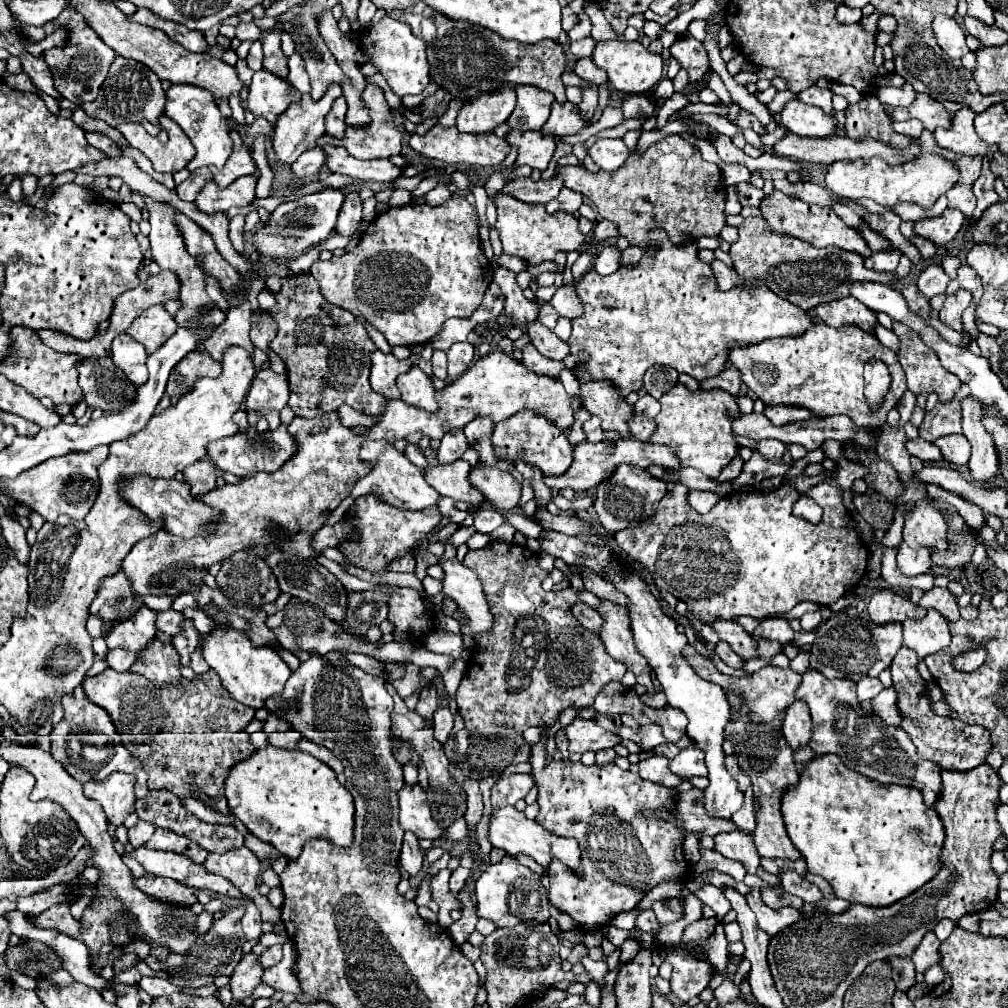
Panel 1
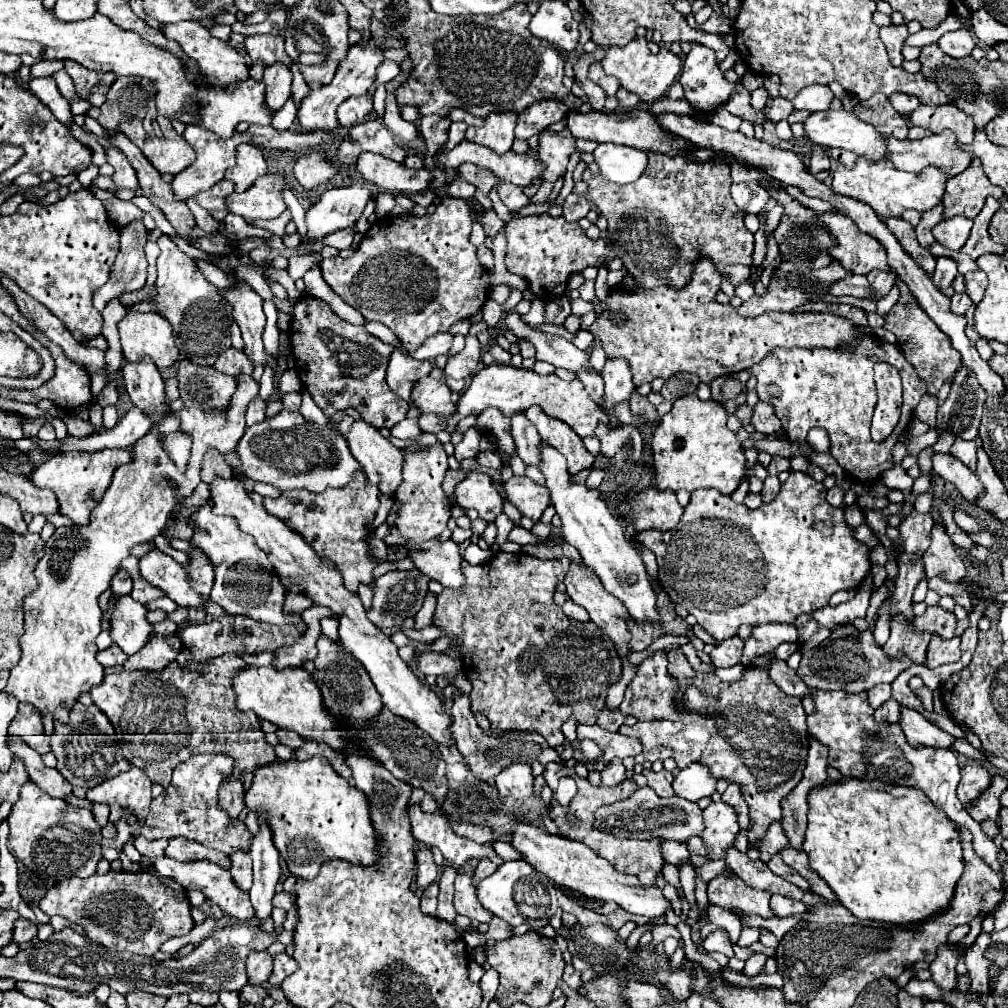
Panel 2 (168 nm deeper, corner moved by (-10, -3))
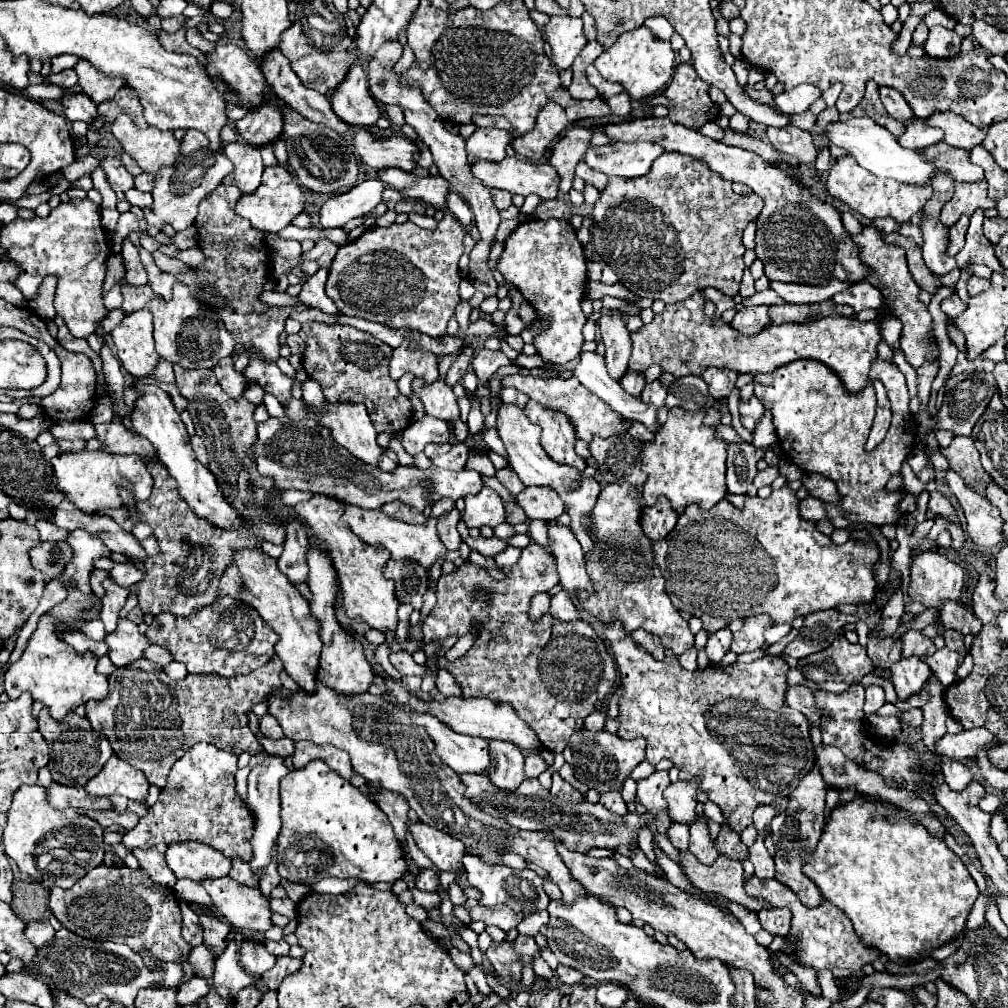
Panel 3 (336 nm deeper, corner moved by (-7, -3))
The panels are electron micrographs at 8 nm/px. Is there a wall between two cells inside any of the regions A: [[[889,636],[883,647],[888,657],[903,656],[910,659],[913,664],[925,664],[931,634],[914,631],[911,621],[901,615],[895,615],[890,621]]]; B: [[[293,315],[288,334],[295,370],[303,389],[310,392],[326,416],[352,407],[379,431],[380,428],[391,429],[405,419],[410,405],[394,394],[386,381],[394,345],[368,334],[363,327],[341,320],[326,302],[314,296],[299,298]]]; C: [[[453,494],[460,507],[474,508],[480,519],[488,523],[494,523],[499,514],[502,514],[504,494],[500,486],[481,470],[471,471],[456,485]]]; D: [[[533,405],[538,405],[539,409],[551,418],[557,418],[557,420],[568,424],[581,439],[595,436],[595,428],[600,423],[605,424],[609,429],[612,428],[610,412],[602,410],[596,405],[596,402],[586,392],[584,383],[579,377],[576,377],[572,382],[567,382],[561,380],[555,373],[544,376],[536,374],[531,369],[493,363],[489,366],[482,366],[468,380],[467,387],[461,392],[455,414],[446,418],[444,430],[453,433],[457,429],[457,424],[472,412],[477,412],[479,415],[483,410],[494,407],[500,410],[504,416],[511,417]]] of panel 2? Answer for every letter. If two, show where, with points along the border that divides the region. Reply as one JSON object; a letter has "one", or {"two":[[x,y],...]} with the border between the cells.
{"A":"one","B":"one","C":"one","D":"one"}

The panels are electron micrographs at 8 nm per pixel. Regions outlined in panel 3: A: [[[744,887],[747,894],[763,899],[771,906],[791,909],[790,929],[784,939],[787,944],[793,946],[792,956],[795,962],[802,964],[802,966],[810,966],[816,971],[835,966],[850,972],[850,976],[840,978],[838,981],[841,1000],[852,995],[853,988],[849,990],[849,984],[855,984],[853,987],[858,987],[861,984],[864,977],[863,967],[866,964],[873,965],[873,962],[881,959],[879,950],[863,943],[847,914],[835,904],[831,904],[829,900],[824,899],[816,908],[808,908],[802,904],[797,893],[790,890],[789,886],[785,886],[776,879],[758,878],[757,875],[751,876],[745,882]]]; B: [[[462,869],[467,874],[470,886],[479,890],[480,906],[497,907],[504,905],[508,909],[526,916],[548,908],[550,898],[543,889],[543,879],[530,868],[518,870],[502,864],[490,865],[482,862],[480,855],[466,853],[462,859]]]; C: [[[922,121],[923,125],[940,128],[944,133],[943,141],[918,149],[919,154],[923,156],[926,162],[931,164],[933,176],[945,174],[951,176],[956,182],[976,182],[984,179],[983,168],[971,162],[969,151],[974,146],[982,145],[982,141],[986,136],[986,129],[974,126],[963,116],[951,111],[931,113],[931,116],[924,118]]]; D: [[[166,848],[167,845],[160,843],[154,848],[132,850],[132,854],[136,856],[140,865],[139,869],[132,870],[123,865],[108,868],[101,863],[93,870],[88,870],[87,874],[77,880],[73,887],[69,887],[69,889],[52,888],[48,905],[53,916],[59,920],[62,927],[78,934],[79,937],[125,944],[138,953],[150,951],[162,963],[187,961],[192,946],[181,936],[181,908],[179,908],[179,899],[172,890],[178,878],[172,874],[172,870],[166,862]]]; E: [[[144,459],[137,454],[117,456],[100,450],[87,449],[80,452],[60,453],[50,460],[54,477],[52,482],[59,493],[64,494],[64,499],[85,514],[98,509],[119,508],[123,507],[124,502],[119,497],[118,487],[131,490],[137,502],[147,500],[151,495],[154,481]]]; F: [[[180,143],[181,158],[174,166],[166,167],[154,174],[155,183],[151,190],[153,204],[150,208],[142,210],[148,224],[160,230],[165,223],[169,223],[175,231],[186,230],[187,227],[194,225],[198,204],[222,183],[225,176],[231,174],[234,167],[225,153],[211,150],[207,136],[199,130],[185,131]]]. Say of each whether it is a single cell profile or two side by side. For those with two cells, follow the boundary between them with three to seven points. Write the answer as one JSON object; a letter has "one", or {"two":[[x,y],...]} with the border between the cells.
{"A":"one","B":"one","C":{"two":[[943,141],[956,147],[968,151]]},"D":{"two":[[140,866],[157,884],[162,883],[172,888]]},"E":"one","F":"one"}

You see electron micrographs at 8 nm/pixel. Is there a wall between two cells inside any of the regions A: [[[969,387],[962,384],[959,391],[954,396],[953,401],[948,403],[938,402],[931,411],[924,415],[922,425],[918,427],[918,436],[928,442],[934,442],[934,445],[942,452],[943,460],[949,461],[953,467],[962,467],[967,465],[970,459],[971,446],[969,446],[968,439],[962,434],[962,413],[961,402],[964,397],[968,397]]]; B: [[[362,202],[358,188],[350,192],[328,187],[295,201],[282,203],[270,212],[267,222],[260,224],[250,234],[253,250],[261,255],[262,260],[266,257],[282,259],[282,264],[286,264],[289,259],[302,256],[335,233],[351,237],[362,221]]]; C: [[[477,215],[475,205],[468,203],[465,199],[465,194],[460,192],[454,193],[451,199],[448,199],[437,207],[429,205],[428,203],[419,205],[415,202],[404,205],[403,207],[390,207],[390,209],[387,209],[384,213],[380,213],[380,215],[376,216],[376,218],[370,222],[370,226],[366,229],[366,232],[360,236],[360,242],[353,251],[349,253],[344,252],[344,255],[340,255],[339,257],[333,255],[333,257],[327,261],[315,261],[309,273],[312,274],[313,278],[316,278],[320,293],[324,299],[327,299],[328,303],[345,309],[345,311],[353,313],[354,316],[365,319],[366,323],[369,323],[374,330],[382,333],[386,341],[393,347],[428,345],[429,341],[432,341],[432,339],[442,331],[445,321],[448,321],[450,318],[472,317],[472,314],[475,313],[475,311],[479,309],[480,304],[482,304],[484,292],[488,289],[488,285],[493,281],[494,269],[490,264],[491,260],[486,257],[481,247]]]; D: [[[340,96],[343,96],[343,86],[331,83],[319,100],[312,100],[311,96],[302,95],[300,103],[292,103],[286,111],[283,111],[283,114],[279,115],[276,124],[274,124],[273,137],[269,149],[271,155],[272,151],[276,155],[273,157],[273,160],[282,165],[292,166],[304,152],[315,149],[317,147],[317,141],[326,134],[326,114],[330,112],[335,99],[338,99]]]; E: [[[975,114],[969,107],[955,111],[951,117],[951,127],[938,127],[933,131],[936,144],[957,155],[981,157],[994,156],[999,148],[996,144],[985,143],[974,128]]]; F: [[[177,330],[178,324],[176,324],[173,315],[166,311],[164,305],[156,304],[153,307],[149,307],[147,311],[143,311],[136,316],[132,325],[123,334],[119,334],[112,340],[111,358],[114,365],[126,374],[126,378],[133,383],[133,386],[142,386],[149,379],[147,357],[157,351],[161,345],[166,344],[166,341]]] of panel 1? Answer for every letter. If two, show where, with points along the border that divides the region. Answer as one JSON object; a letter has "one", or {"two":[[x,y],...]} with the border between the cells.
{"A":{"two":[[961,434],[953,433],[939,436],[934,442]]},"B":{"two":[[346,191],[335,223],[334,230],[336,232]]},"C":"one","D":"one","E":"one","F":{"two":[[124,332],[127,332],[139,342],[148,356]]}}

